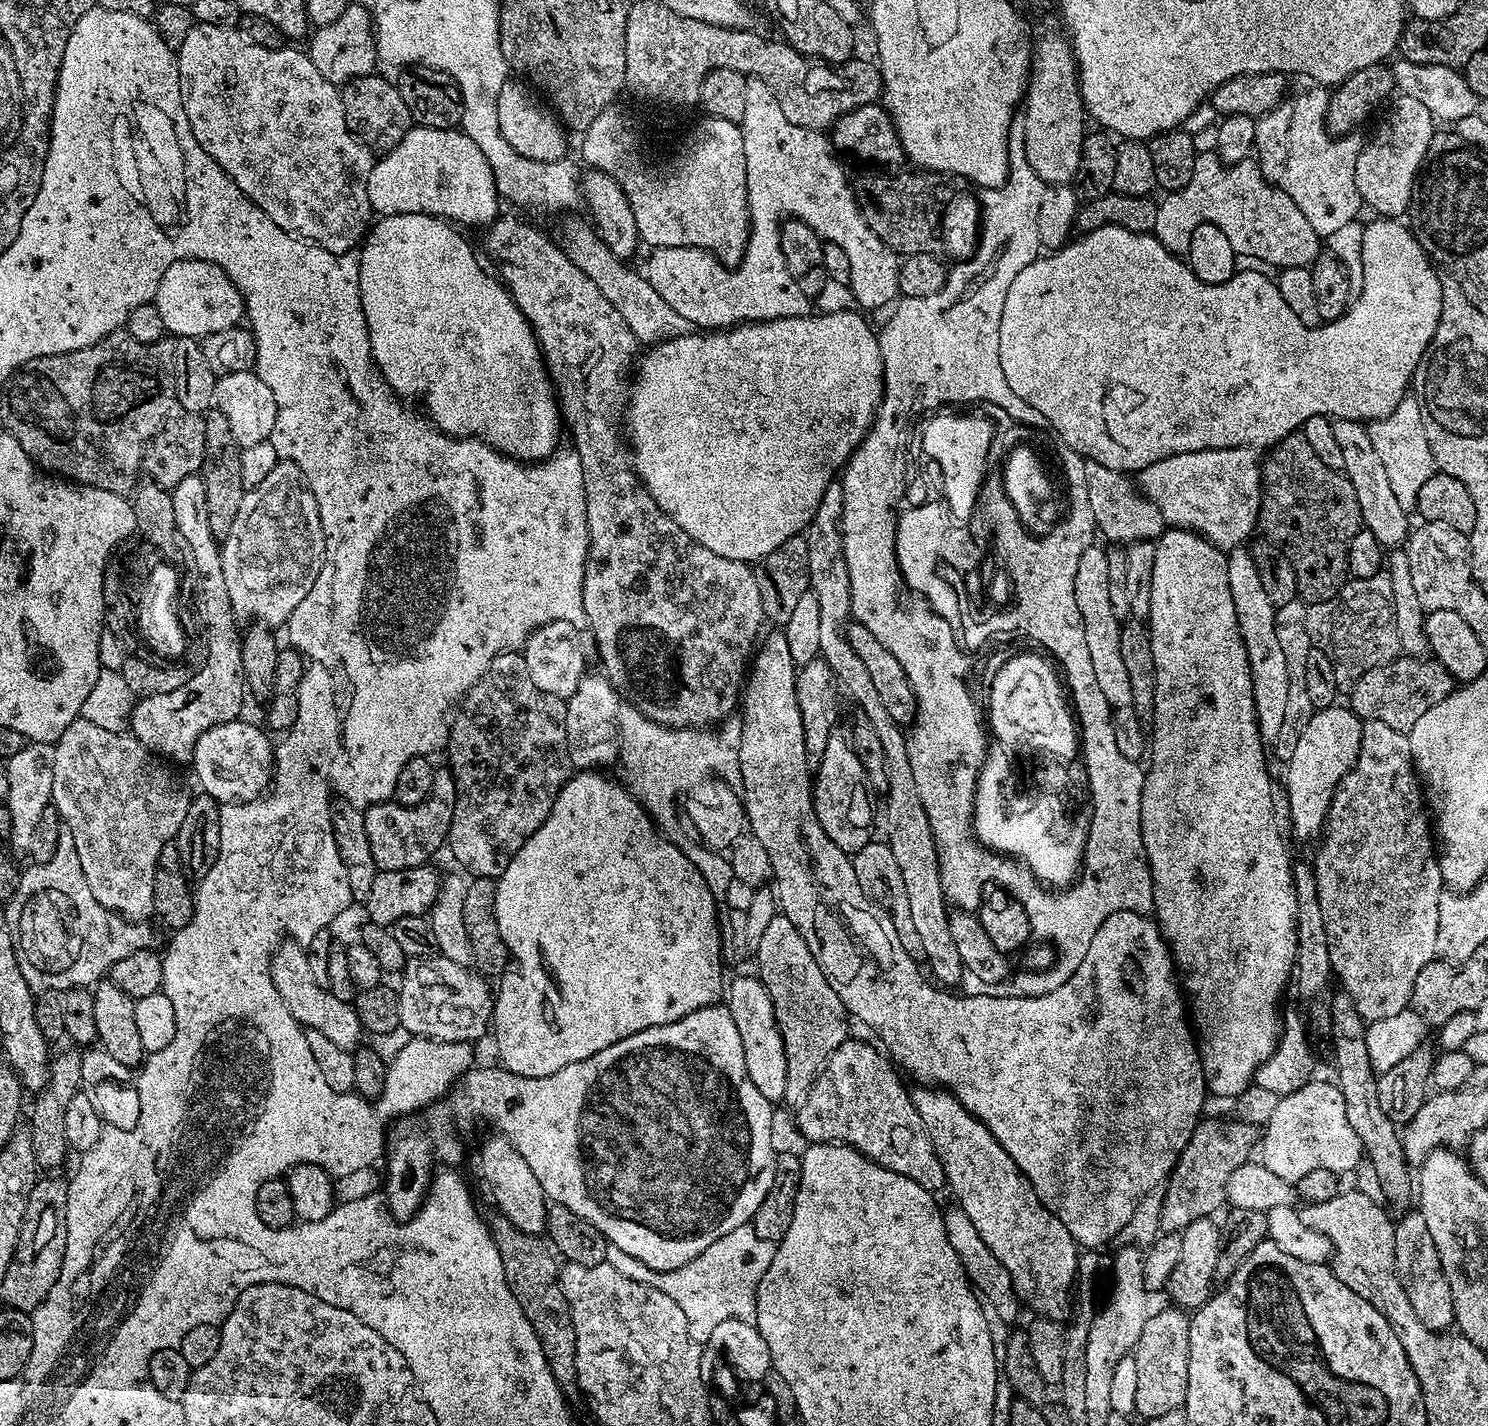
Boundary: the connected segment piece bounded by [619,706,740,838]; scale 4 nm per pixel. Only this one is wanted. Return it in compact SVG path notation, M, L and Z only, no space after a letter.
M634 707L620 709L620 759L624 772L628 775L627 787L640 805L652 817L652 823L665 836L674 837L672 820L672 795L676 788L696 780L696 776L716 768L728 776L726 783L736 786L740 783L740 763L736 753L738 744L735 739L719 740L715 731L699 728L668 728L653 720L648 720Z

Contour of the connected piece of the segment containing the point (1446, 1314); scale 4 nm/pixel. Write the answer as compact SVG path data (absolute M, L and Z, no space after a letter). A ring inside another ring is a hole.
M1408 1210L1401 1220L1395 1221L1394 1230L1394 1266L1398 1274L1398 1282L1402 1290L1406 1290L1406 1298L1410 1298L1410 1306L1414 1306L1414 1314L1418 1314L1418 1322L1435 1332L1443 1332L1453 1327L1456 1315L1454 1302L1450 1294L1450 1282L1442 1270L1442 1258L1438 1258L1438 1249L1434 1246L1434 1237L1426 1226L1426 1218L1418 1210Z

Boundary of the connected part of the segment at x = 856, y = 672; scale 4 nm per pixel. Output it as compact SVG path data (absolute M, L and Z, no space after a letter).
M833 481L826 488L818 510L808 525L804 537L808 550L808 586L818 598L818 611L822 613L822 623L818 625L818 646L820 656L828 663L837 685L848 691L848 696L857 704L859 715L870 718L870 726L878 733L882 742L882 754L886 756L886 778L888 779L888 809L884 812L884 832L888 849L898 861L902 870L902 882L906 886L906 899L910 901L910 915L922 941L922 960L931 979L940 986L952 986L965 979L964 963L958 958L958 946L950 938L948 926L949 911L944 910L946 890L940 881L940 863L936 857L936 844L932 840L930 822L926 810L922 810L922 800L914 786L914 776L910 770L907 737L905 731L890 718L877 688L862 663L862 658L854 654L850 646L846 625L852 616L850 602L850 574L846 570L846 558L842 554L840 518L844 505L844 487Z

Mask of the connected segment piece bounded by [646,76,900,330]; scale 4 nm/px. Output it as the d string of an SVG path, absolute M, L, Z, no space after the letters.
M753 76L745 79L746 84L746 110L744 117L738 121L742 130L742 146L746 154L746 186L748 187L748 245L744 251L744 257L740 259L739 264L728 267L720 263L711 252L705 248L653 248L652 269L646 272L646 278L650 282L650 286L654 286L654 290L666 302L670 302L670 306L678 314L682 314L682 318L686 318L689 326L695 326L700 330L719 330L721 328L729 328L737 324L747 324L757 320L777 320L778 318L794 318L795 316L809 315L810 298L806 294L802 294L802 290L798 290L798 282L794 282L794 278L790 278L790 270L786 270L786 258L782 258L782 246L780 245L780 226L785 218L793 220L801 220L806 222L806 226L810 226L810 230L814 230L820 235L820 239L825 242L842 246L850 263L850 288L853 292L857 305L861 308L880 308L886 305L890 300L890 294L895 295L899 288L897 286L897 274L900 271L899 255L892 248L886 246L884 242L870 229L869 224L864 220L864 215L860 212L860 204L856 201L856 194L853 185L848 184L848 176L844 173L844 168L839 164L837 153L832 147L832 141L823 131L813 130L811 128L803 128L802 126L794 126L794 122L790 122L790 118L786 118L786 114L782 114L782 106L778 102L778 98L770 90L770 86L766 86L766 82L762 82Z

